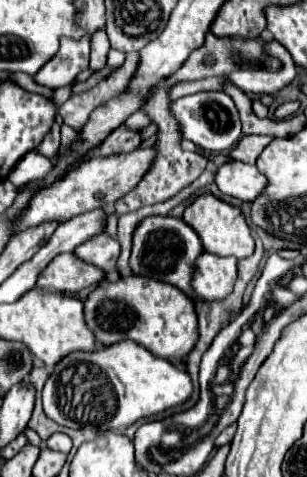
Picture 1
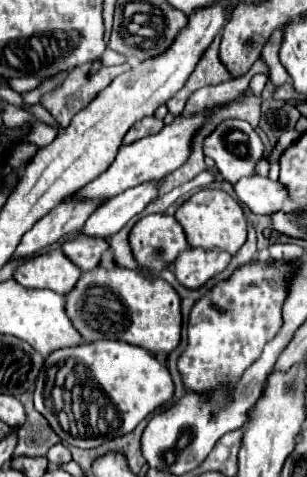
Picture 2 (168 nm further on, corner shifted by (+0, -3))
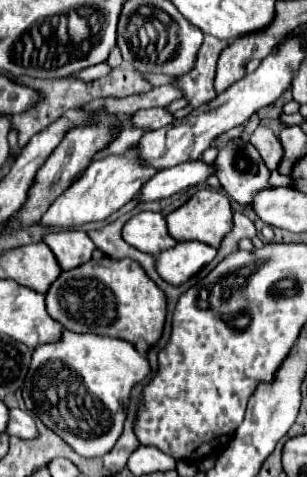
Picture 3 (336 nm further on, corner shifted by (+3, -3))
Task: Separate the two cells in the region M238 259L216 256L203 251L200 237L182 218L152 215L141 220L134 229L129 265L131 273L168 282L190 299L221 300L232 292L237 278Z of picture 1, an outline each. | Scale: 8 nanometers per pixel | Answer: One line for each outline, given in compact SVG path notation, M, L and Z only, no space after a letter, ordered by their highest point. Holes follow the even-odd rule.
M152 215L141 220L134 229L129 265L131 273L153 280L168 282L195 299L192 291L192 271L196 257L203 252L200 237L182 218L172 215Z
M203 251L196 257L192 271L192 291L197 299L221 300L232 292L237 278L238 259Z

